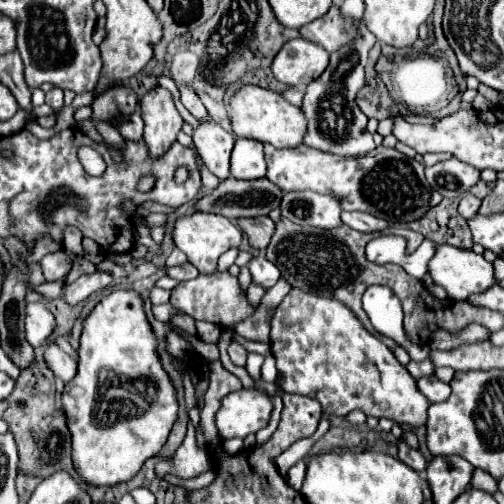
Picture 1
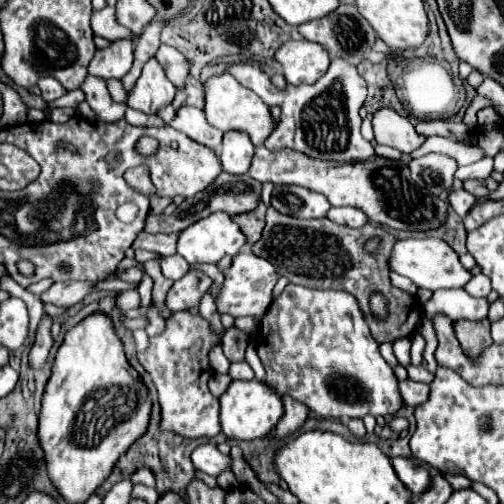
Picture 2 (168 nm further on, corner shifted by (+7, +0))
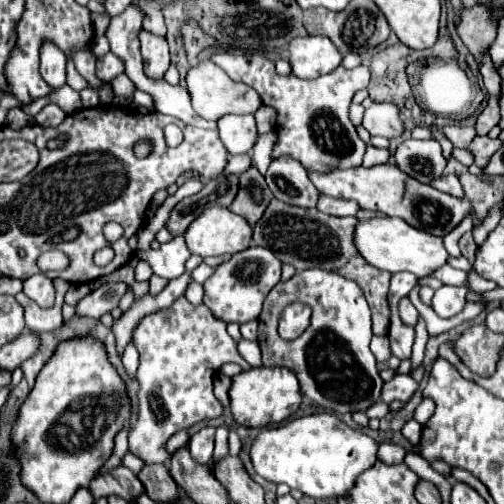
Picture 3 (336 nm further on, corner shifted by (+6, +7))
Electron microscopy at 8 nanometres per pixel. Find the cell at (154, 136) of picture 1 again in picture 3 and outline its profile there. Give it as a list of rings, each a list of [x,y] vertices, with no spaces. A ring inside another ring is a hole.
[[[148,31],[140,33],[140,49],[144,59],[144,69],[148,77],[164,77],[170,67],[168,43],[162,37],[156,37]]]

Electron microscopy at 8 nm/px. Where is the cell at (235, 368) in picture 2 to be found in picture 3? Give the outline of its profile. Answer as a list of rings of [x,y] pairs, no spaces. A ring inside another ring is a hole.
[[[180,297],[168,309],[156,311],[140,321],[134,331],[134,345],[140,353],[138,367],[138,421],[128,435],[130,451],[146,464],[165,464],[168,451],[164,443],[182,429],[190,429],[200,421],[218,419],[224,405],[212,393],[214,367],[224,363],[238,363],[244,371],[250,365],[236,349],[236,341],[226,331],[226,323],[216,319],[206,305],[194,307],[186,297]]]

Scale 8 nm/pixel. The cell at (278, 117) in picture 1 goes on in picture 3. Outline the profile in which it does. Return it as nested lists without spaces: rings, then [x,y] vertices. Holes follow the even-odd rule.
[[[200,61],[198,65],[194,65],[188,71],[186,83],[188,83],[194,111],[204,119],[218,121],[220,117],[230,115],[230,113],[254,115],[262,107],[262,99],[258,97],[258,93],[254,89],[250,89],[248,85],[242,85],[242,83],[230,81],[230,77],[226,77],[226,73],[222,73],[222,69],[218,69],[218,65],[214,65],[212,61]]]

